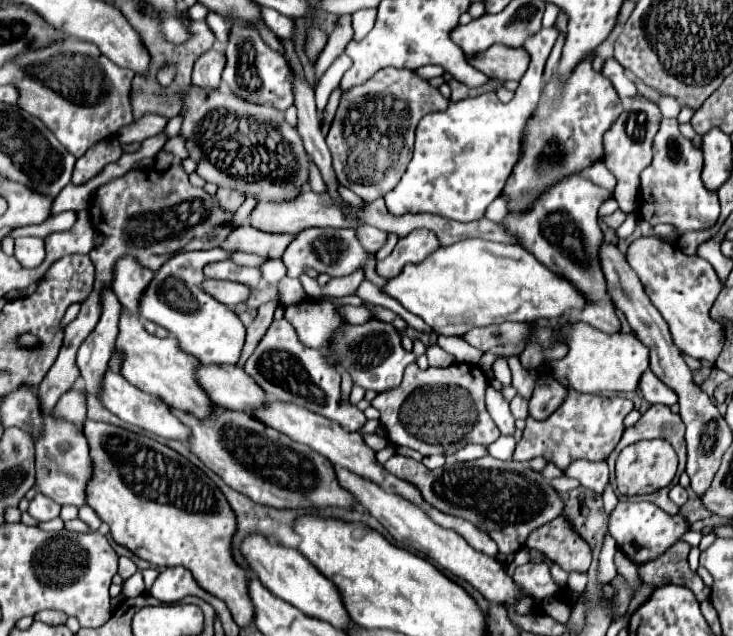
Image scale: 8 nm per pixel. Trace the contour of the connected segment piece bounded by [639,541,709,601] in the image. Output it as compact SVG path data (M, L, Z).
M683 541L671 545L663 555L659 555L657 559L639 567L641 579L649 585L657 583L657 587L683 585L695 593L697 601L709 599L709 591L705 593L703 581L699 579L697 573L693 573L689 569L689 563L687 563L689 549L691 549L691 545L683 543Z

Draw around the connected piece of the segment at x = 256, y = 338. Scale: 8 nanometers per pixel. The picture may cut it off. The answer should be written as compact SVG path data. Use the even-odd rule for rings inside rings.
M277 295L273 301L265 303L259 307L259 315L257 315L257 317L253 319L253 323L247 327L246 340L242 349L241 357L237 363L238 366L243 367L245 365L247 357L255 351L255 347L259 345L259 341L261 341L263 335L267 333L271 321L273 321L273 311L275 311L275 319L283 318L285 307L283 307L283 305L278 306L279 304L279 296Z

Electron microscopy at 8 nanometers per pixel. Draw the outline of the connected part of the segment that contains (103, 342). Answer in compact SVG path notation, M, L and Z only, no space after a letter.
M107 291L107 295L103 295L103 319L99 319L95 331L81 343L77 351L77 367L85 379L85 389L93 395L95 387L99 387L99 371L103 371L111 359L111 343L115 343L119 311L119 299L113 291Z

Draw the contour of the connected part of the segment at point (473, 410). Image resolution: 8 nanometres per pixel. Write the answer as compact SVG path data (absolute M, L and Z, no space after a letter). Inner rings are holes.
M415 363L407 367L399 387L377 393L371 401L381 413L381 425L387 429L387 439L419 451L421 455L443 453L455 455L467 443L493 443L501 433L485 409L485 373L471 363L455 363L451 367L421 371Z

